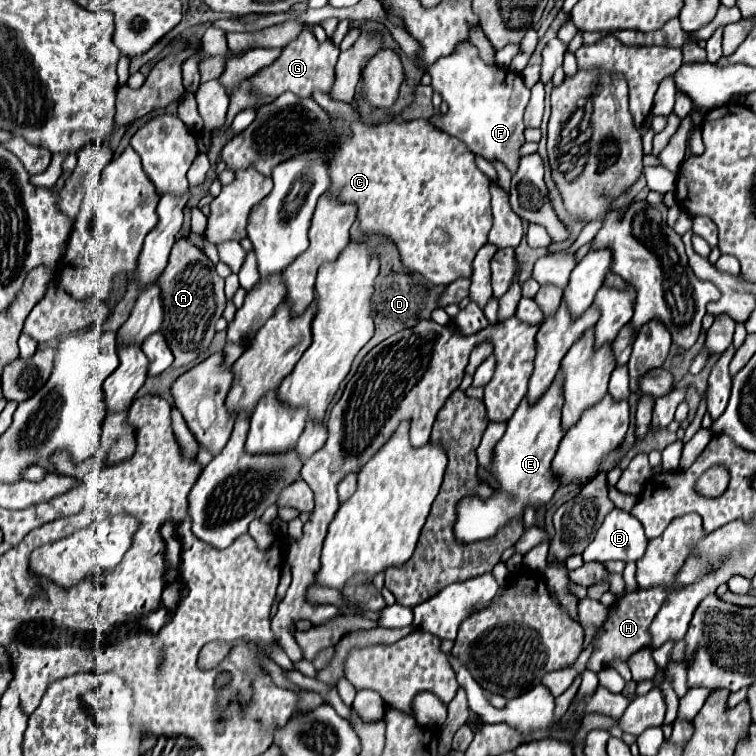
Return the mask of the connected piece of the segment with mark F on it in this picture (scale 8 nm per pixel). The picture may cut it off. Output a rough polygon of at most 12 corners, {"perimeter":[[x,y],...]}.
{"perimeter":[[463,41],[427,65],[435,127],[511,171],[529,89]]}

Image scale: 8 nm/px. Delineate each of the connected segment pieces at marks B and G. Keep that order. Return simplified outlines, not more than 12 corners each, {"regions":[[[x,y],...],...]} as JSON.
{"regions":[[[613,509],[583,551],[585,561],[639,561],[639,519]],[[305,29],[249,83],[253,93],[329,95],[339,47]]]}

